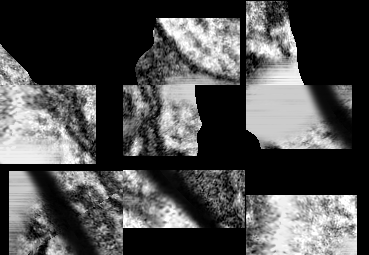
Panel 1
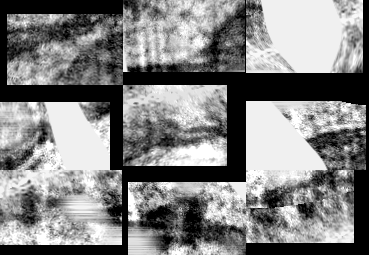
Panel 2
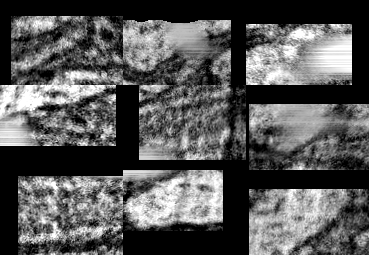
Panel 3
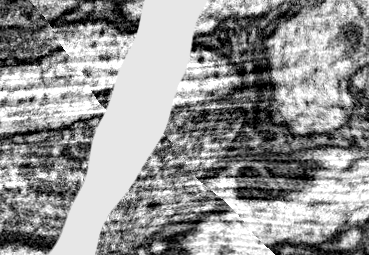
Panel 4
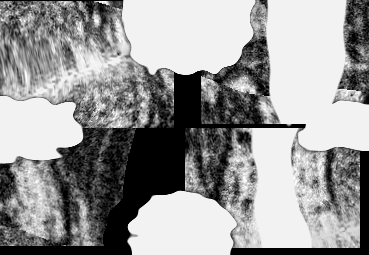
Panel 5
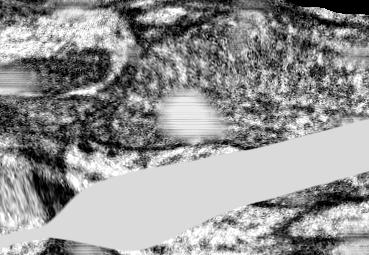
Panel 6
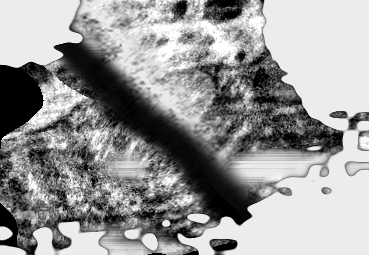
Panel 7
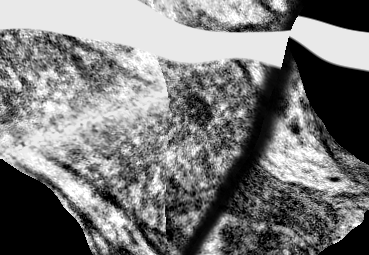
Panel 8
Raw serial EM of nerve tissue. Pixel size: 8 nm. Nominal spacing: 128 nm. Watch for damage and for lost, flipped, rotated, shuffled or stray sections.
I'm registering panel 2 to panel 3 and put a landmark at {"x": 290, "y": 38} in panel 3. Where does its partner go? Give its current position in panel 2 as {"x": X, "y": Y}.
{"x": 108, "y": 32}

